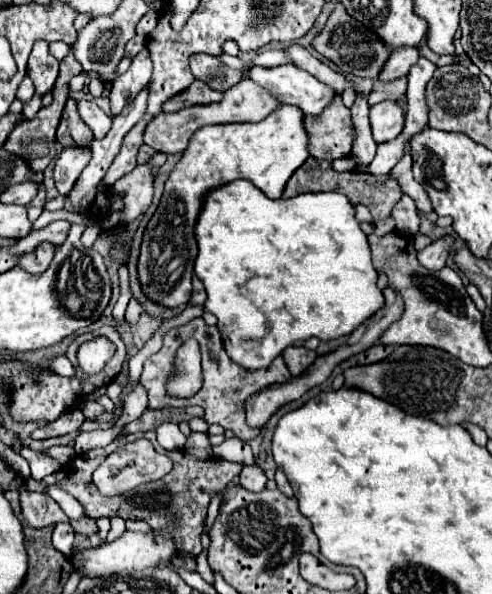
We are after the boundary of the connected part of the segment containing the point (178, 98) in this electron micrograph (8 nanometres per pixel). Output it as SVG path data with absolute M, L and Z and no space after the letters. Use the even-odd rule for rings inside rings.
M193 81L185 91L173 95L171 99L167 99L163 109L165 111L177 111L177 107L189 107L193 103L215 103L217 99L221 99L219 91L209 89L207 83Z

